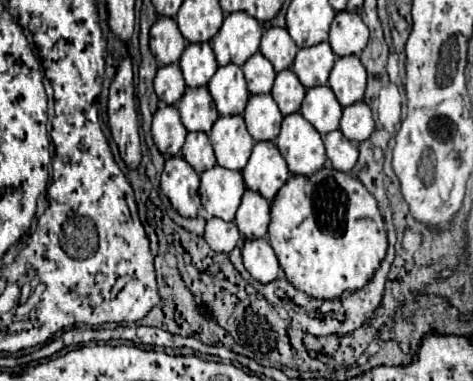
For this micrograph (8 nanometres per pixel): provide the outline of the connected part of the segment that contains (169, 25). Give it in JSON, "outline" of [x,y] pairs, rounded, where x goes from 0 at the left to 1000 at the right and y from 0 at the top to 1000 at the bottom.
{"outline":[[[336,45],[319,71],[319,139],[332,171],[374,171],[391,129],[391,102],[374,76],[370,50]]]}

